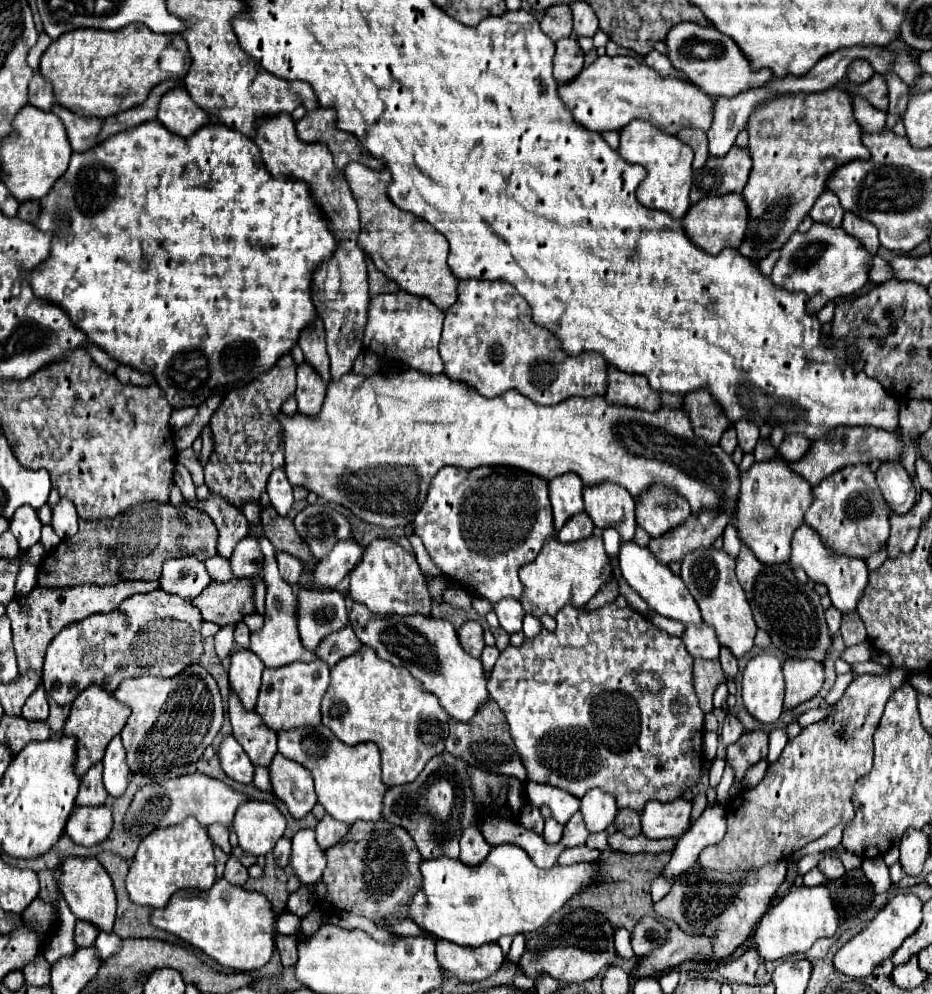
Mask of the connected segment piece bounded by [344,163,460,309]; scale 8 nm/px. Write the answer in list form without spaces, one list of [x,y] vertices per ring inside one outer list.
[[[350,163],[344,169],[346,181],[360,211],[360,237],[358,245],[372,257],[374,265],[394,279],[404,291],[424,295],[432,299],[440,309],[448,309],[458,297],[460,279],[454,277],[446,263],[448,243],[446,237],[434,231],[426,221],[398,209],[386,197],[386,185],[390,185],[390,171],[374,171],[360,163]]]

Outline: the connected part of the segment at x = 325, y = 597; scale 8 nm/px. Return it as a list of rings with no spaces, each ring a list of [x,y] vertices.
[[[298,589],[298,627],[306,647],[316,647],[326,635],[348,623],[344,597],[334,589]]]

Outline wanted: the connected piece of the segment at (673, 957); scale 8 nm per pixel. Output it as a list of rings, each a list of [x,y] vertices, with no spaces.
[[[672,925],[668,941],[660,949],[656,949],[648,957],[644,957],[636,965],[632,975],[650,977],[650,975],[660,973],[664,969],[678,967],[686,961],[696,961],[698,957],[710,959],[712,957],[712,947],[714,947],[714,937],[688,935],[686,931],[678,929],[678,925]]]

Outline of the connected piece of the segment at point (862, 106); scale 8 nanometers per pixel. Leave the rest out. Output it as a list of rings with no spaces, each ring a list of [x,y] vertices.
[[[858,97],[854,99],[854,115],[866,133],[884,133],[886,131],[886,113],[874,109],[864,99],[858,99]]]

